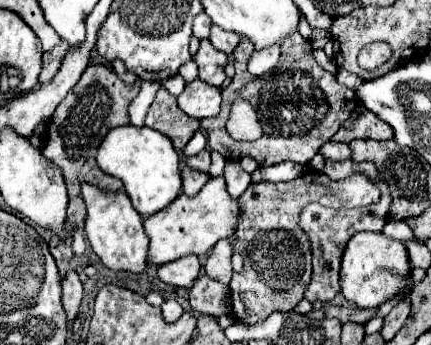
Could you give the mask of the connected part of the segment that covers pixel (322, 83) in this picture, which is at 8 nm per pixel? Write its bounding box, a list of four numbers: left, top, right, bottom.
[201,31,357,165]

